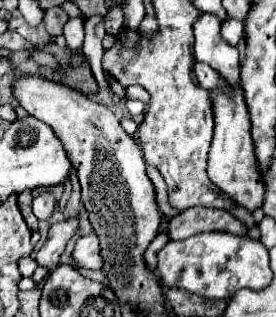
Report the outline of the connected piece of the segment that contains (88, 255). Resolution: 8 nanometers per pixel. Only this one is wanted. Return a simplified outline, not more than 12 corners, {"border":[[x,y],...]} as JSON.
{"border":[[94,234],[76,240],[72,258],[80,268],[100,270]]}

